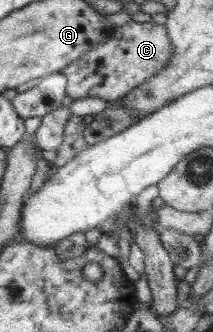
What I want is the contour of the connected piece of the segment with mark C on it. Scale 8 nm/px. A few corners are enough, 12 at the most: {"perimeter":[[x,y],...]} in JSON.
{"perimeter":[[115,26],[61,71],[74,100],[116,101],[168,67],[167,29]]}

